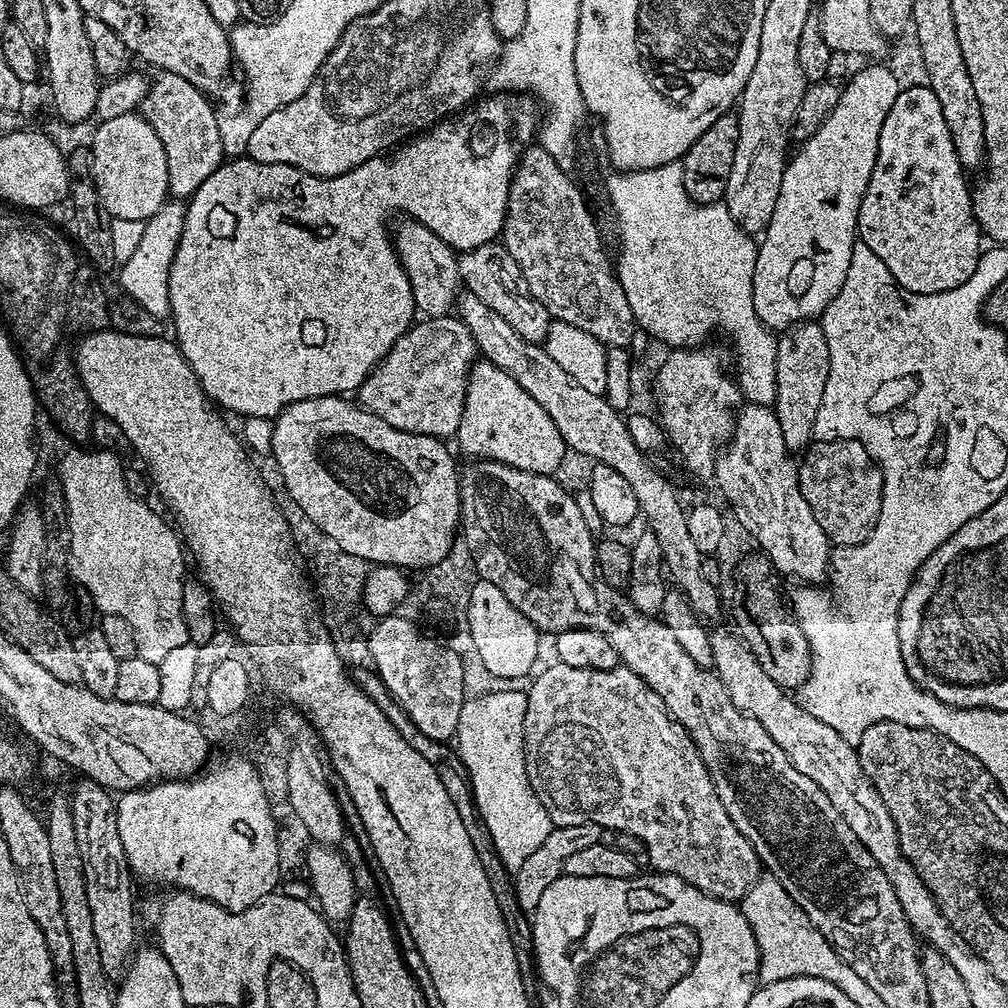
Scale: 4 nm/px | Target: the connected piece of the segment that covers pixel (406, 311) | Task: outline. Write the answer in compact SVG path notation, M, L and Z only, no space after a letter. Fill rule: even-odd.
M528 94L492 95L496 96L485 95L477 99L471 106L433 124L431 128L411 137L387 154L370 158L349 172L343 172L341 176L315 176L285 164L263 164L247 158L232 158L216 168L214 174L210 174L210 178L202 182L202 186L198 186L198 190L186 204L182 238L170 266L168 297L170 321L176 327L174 339L213 405L219 406L225 413L237 412L240 418L275 418L282 409L294 402L319 396L352 394L360 389L364 379L384 359L394 342L398 342L398 338L402 338L412 327L417 315L414 294L410 290L410 278L396 254L390 228L384 225L384 219L392 211L404 212L400 214L434 230L434 234L438 234L438 238L457 253L491 244L501 235L504 216L507 214L508 191L517 161L521 152L533 143L538 132L538 104Z

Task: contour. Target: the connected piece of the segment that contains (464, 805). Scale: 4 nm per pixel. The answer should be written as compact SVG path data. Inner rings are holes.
M471 785L464 787L464 796L450 796L450 800L458 809L458 814L462 816L462 822L465 823L466 834L470 836L470 842L477 851L478 858L482 860L483 869L486 870L486 876L490 881L490 886L498 898L499 909L503 912L503 920L506 922L506 928L510 933L510 942L514 945L515 958L518 959L519 973L522 974L523 988L529 995L535 993L535 986L538 986L536 977L536 967L534 963L534 953L532 950L532 925L529 917L522 912L515 900L515 883L508 868L505 867L500 858L498 858L497 848L494 846L493 838L482 822L480 812L476 808L475 800L472 797Z

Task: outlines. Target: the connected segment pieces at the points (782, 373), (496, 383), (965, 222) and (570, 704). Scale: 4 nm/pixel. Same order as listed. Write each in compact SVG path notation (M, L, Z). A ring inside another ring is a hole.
M820 322L793 324L791 328L783 329L779 336L780 341L776 344L774 411L778 426L782 426L782 438L789 453L800 454L814 440L814 418L818 418L818 406L822 406L822 394L826 394L826 382L832 365L832 345L825 325L823 328Z
M480 358L473 363L471 370L468 371L468 389L464 399L464 413L460 419L460 425L454 437L455 443L460 443L462 451L468 458L483 458L485 460L497 460L506 466L514 466L518 470L527 472L537 472L543 476L552 476L560 468L560 463L564 460L566 445L562 434L558 432L558 426L550 422L550 414L506 374L491 361Z
M920 84L913 88L901 87L898 98L894 98L894 106L890 106L890 114L886 114L886 122L882 122L874 170L858 206L856 234L859 243L870 246L870 250L886 262L886 270L894 274L896 283L904 291L942 294L962 286L962 282L974 274L982 251L982 233L972 209L970 184L964 181L966 170L958 162L950 130L946 130L942 106L934 90Z
M552 662L549 668L542 668L535 673L536 681L530 686L527 685L526 688L528 701L526 702L526 722L524 723L524 753L526 754L526 774L530 778L530 786L534 790L534 794L538 794L542 806L546 806L553 825L561 828L579 824L597 824L602 830L629 832L644 843L648 851L647 863L653 864L651 867L655 871L682 878L686 882L690 882L690 886L719 900L733 902L743 900L745 894L750 890L750 886L762 875L760 859L754 846L750 846L750 842L740 833L738 826L734 826L734 822L730 822L730 814L726 814L726 806L722 806L722 802L714 790L714 782L710 778L690 734L668 712L663 698L652 690L634 670L623 666L617 666L610 670L586 670L578 666L566 666L559 662Z

